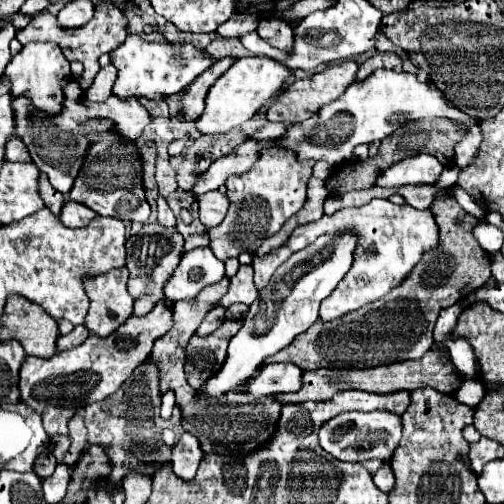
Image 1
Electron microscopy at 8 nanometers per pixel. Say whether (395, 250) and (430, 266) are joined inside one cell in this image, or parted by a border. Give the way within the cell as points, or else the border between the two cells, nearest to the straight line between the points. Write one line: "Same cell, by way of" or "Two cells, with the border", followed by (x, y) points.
Two cells, with the border (391, 292), (412, 273), (418, 262), (421, 262), (421, 259), (427, 253), (430, 253), (430, 250), (438, 246), (439, 227)

